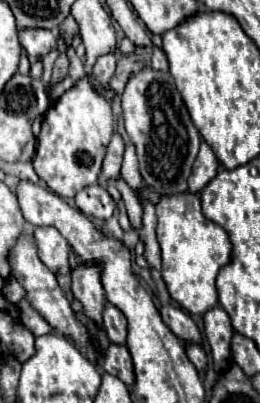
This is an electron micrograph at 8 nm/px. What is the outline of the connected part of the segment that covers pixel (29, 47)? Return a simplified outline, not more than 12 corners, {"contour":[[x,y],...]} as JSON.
{"contour":[[18,30],[30,58],[46,56],[56,48],[52,30]]}

